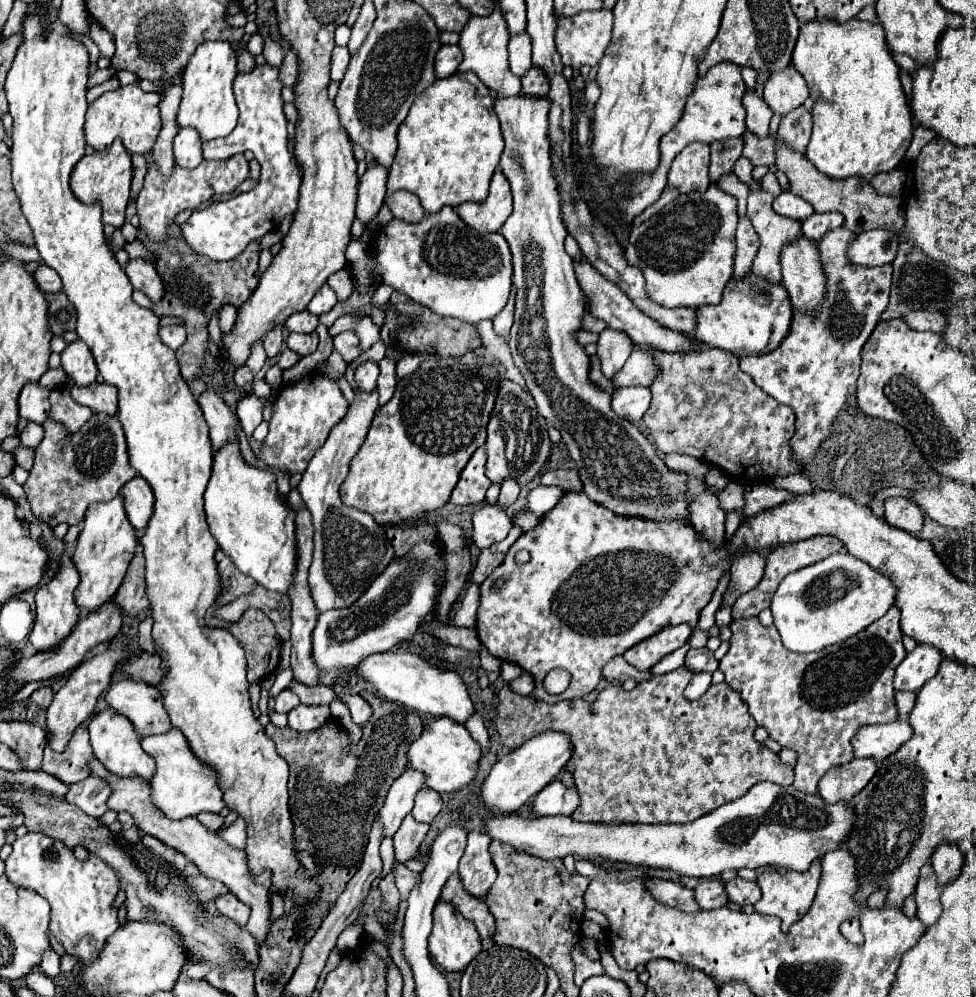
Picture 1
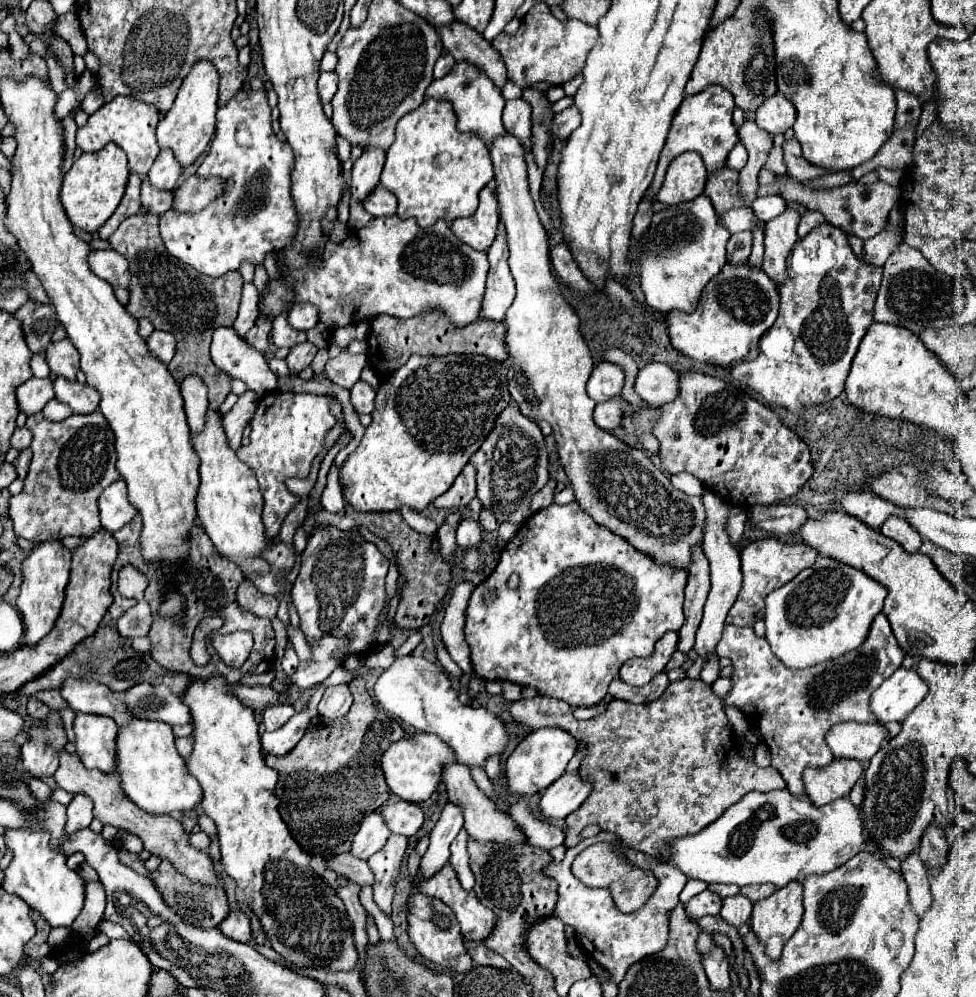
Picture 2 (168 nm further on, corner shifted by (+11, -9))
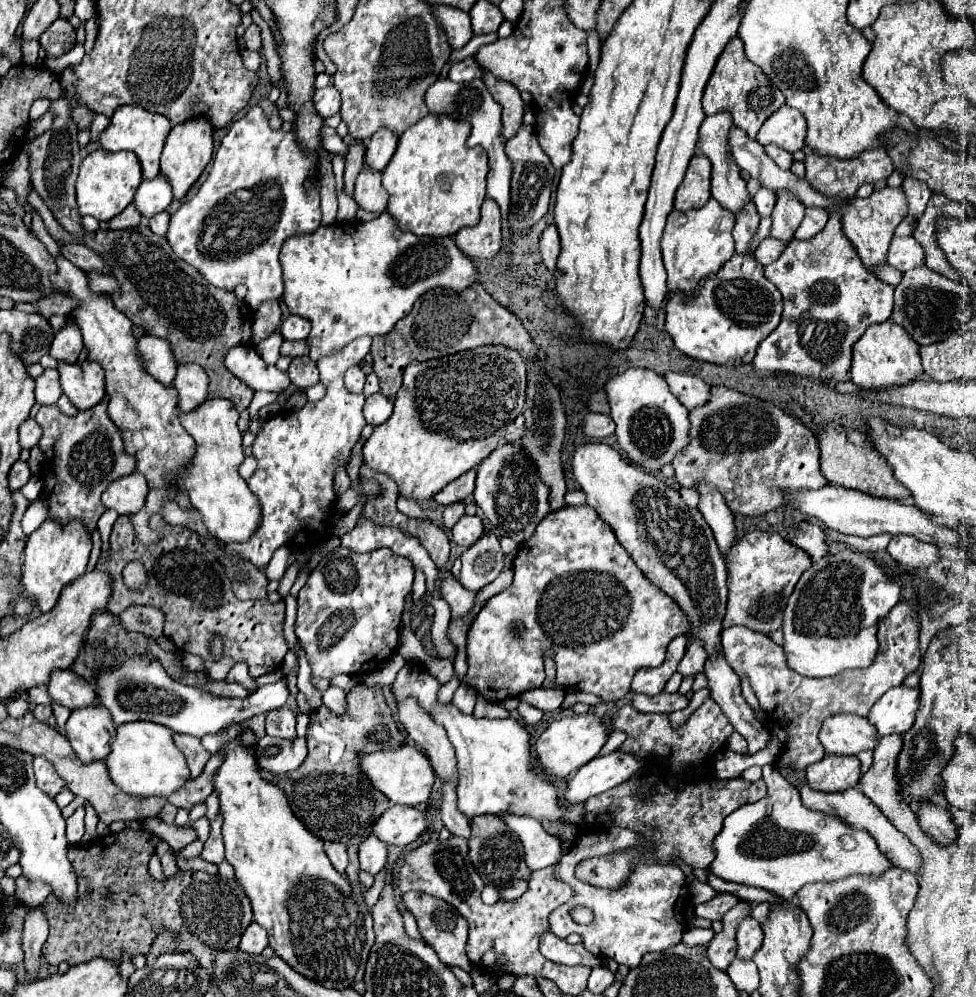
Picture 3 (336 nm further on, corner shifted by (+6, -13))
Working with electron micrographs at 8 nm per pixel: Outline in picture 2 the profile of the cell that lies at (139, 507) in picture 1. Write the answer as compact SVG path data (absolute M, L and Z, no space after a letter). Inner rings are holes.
M118 480L104 490L100 494L98 506L100 506L102 528L108 530L110 534L132 522L132 518L138 514L138 510L128 500L128 490L124 480Z

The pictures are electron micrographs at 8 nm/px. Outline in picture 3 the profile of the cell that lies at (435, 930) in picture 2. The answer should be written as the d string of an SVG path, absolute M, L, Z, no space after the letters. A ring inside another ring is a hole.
M405 892L403 894L403 902L413 912L423 940L435 948L435 952L437 952L437 956L439 956L441 962L445 962L447 966L459 966L465 972L471 972L475 968L469 962L467 954L465 954L467 920L451 904L447 904L447 902L439 900L439 898L433 898L429 894L423 894L423 892Z

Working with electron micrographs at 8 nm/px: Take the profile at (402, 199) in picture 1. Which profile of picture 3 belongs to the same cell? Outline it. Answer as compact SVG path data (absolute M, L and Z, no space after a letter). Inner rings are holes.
M363 164L361 172L355 180L353 198L367 212L375 212L375 214L385 212L389 194L381 186L381 172L375 172L367 164Z

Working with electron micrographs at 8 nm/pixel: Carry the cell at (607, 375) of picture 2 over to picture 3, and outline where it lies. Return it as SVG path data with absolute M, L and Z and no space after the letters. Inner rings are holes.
M629 368L615 376L605 392L609 396L611 418L615 422L615 436L627 458L647 472L659 472L675 458L675 452L683 450L689 442L689 418L687 408L671 394L663 376L647 368Z

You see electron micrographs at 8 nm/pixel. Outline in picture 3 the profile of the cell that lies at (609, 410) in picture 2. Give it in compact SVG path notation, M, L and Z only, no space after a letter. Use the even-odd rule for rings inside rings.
M589 412L581 424L583 434L589 440L599 440L599 438L607 438L615 432L615 422L607 416L607 414L597 414L597 412Z

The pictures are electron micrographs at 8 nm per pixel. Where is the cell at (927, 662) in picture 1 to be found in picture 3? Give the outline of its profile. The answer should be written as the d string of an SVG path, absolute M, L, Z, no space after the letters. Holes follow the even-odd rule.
M897 686L883 694L869 712L869 722L877 728L879 736L903 736L915 722L919 708L919 688Z

